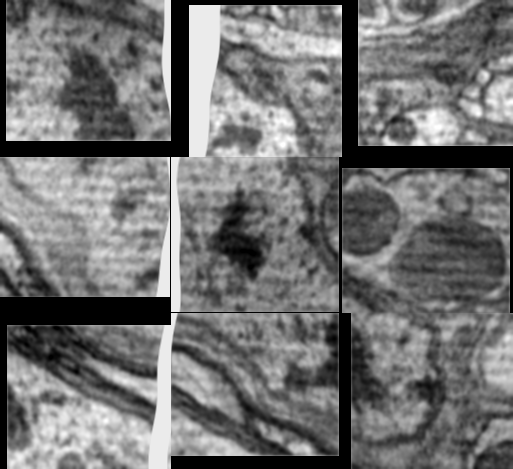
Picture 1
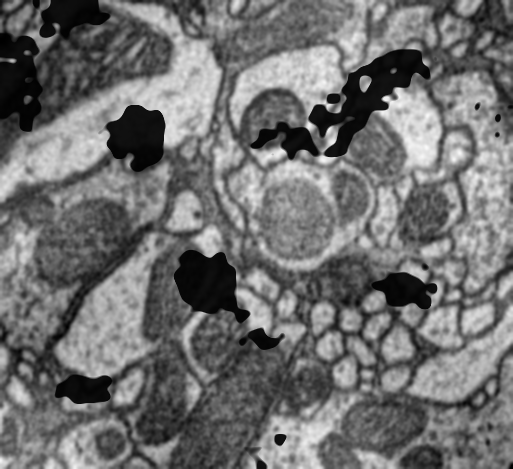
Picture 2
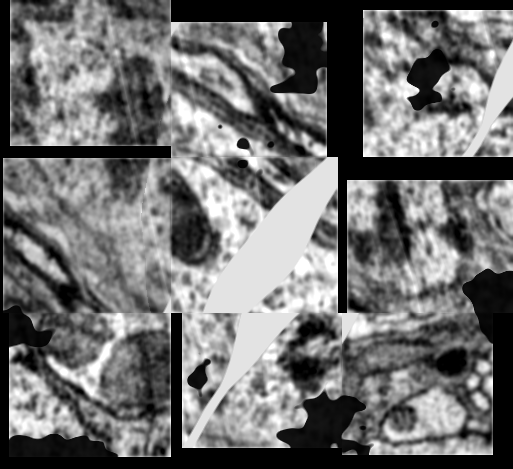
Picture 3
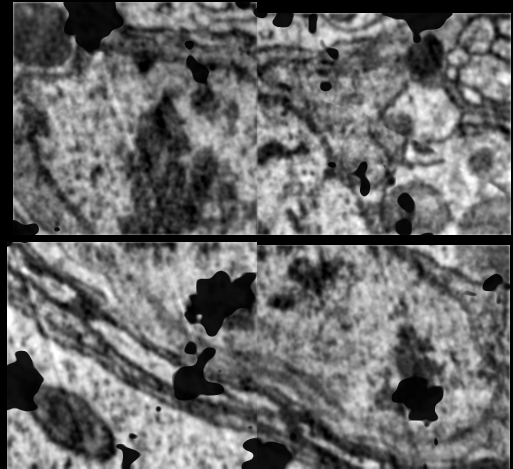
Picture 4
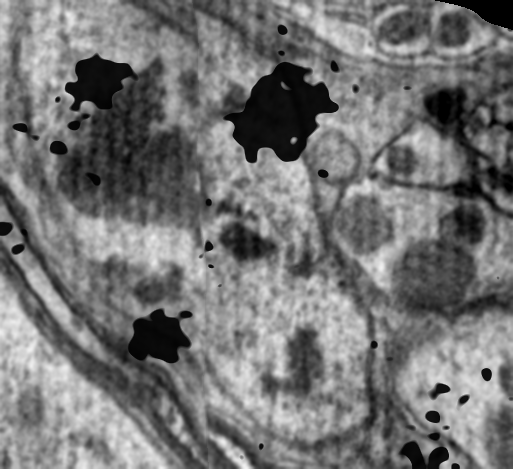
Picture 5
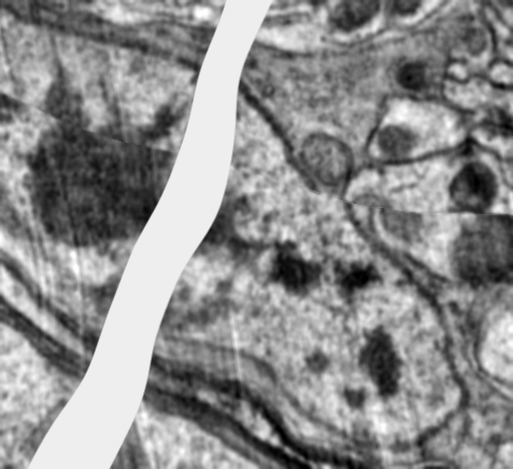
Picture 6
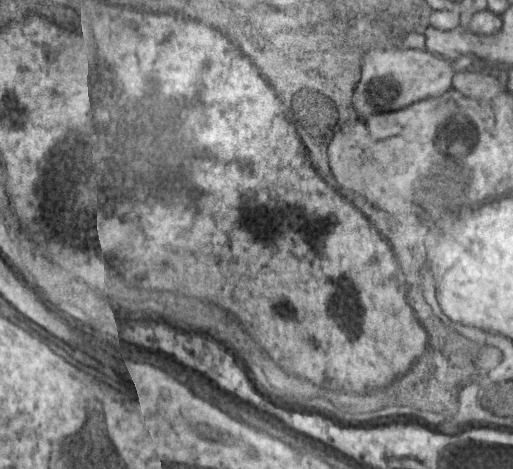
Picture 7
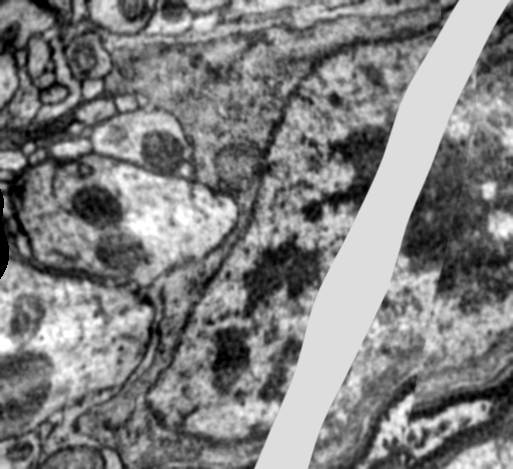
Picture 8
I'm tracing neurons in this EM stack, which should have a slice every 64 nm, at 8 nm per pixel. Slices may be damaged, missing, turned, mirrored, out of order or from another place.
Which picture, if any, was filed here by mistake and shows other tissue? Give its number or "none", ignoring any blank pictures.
2

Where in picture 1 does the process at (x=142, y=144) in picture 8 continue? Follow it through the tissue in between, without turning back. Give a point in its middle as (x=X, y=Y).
(x=434, y=127)

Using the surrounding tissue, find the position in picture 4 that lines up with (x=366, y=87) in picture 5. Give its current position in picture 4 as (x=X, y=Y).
(x=341, y=70)

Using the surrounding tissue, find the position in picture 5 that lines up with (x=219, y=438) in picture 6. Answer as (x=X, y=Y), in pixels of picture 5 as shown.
(x=130, y=418)

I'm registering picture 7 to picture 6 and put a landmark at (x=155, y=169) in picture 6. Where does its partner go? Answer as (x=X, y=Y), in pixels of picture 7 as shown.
(x=167, y=133)

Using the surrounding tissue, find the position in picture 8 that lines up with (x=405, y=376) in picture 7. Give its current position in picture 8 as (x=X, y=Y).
(x=169, y=431)

